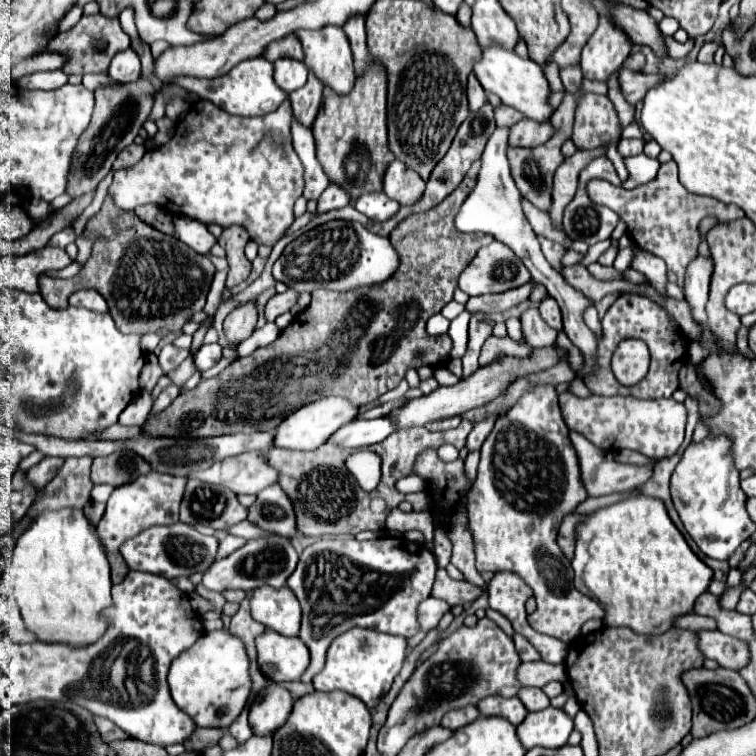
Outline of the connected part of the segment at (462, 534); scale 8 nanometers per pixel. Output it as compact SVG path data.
M425 448L425 452L421 452L417 456L417 462L413 464L413 474L417 474L419 478L423 478L425 484L427 484L427 492L429 492L431 502L433 502L431 504L431 512L435 514L435 510L437 510L437 516L443 516L445 534L447 534L447 538L453 544L451 564L455 564L463 572L465 580L469 580L471 584L475 584L479 588L485 586L485 580L481 578L481 574L475 568L473 534L469 532L469 520L467 520L467 504L465 504L465 498L471 492L473 480L467 478L467 474L465 474L465 462L461 458L453 460L453 462L443 462L437 456L437 450L435 448Z

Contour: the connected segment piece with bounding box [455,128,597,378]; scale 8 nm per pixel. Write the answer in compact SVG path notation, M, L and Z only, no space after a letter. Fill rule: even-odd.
M495 128L495 132L491 134L485 152L481 156L481 168L477 174L477 184L471 190L471 194L467 196L467 200L461 204L457 216L455 216L455 228L459 232L483 232L483 234L491 234L495 240L507 244L527 266L527 270L531 272L535 282L541 282L547 292L551 294L551 298L555 298L559 302L559 308L563 312L563 330L567 332L569 340L581 350L583 354L583 368L577 372L579 378L587 378L589 374L597 372L597 338L595 334L585 326L583 322L583 310L593 304L591 300L587 300L581 292L577 292L575 288L571 288L561 274L545 260L537 236L531 228L531 224L527 222L521 202L523 196L517 190L513 176L509 172L509 162L507 162L507 136L509 136L509 128Z

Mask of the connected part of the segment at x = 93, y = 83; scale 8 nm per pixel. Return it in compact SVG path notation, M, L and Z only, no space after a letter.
M85 74L83 76L83 86L89 90L95 90L97 86L107 86L107 82L115 82L115 80L111 80L107 74Z

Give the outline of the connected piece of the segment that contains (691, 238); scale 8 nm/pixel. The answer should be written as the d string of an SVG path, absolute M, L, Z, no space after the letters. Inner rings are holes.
M673 160L661 164L655 180L643 186L637 186L635 190L625 190L623 186L613 186L605 180L595 178L587 186L587 194L593 203L605 204L611 210L615 210L619 218L627 224L627 234L631 238L639 238L639 248L649 250L651 254L663 258L667 264L667 270L675 272L679 280L683 280L687 264L697 256L697 250L701 244L699 222L711 216L719 224L725 224L725 222L739 220L743 216L743 210L733 204L727 206L715 198L687 192L677 180L677 164Z

